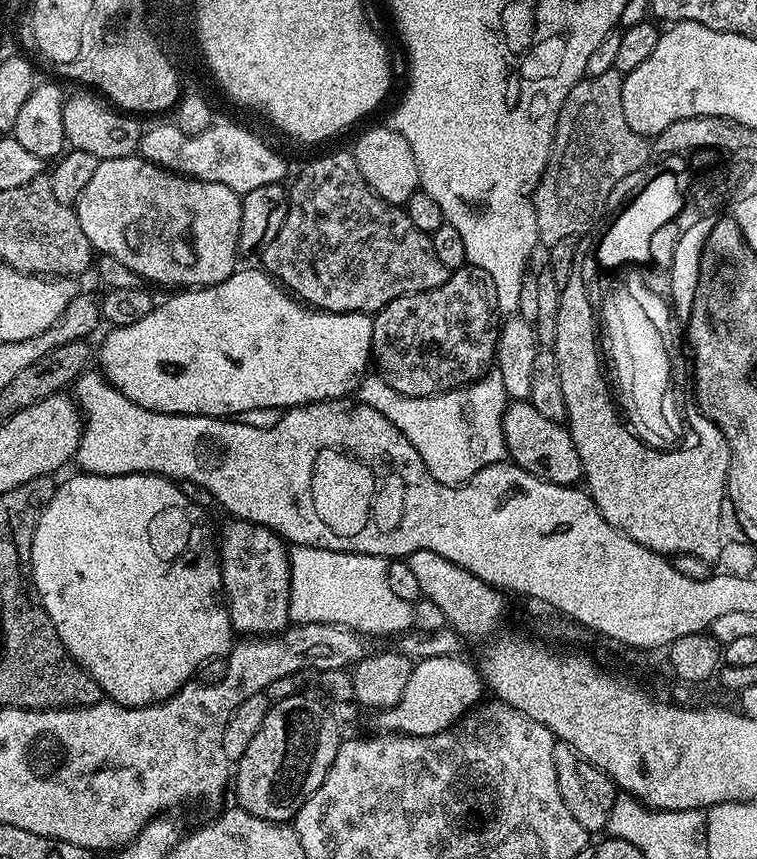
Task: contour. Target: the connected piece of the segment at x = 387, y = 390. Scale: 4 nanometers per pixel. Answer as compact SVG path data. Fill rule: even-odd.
M495 370L485 372L479 380L471 384L456 388L453 392L442 392L439 396L398 394L398 390L390 387L379 374L368 374L358 385L358 400L359 403L378 410L378 414L386 414L386 418L390 418L390 422L394 422L394 426L398 426L398 430L406 434L410 446L418 450L420 460L426 462L426 470L430 470L430 474L440 484L467 484L471 476L478 474L478 470L491 464L499 464L508 456L508 447L502 432L502 418L510 401L506 394L506 386L502 386L502 374Z

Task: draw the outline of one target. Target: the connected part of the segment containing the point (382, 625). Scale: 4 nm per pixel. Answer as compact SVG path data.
M296 546L289 551L288 561L289 621L298 624L337 624L359 632L365 638L395 637L412 628L412 605L402 602L402 598L394 594L388 577L389 561L385 557Z

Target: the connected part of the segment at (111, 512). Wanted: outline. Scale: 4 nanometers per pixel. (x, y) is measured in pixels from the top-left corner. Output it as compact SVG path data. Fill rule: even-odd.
M131 472L125 476L89 476L87 474L75 474L64 485L56 488L54 498L44 507L44 513L40 515L38 526L34 530L34 538L32 539L32 580L36 584L36 593L40 595L40 601L44 604L46 614L50 614L50 622L54 622L54 630L58 630L58 638L62 638L62 646L66 646L66 650L77 662L83 666L89 674L94 678L94 682L98 682L98 686L103 690L105 697L114 701L115 704L121 704L127 708L141 708L142 706L150 706L162 702L166 698L170 698L184 684L189 683L199 673L202 665L207 660L227 657L232 651L234 643L234 629L232 619L228 613L228 605L224 599L222 591L222 574L220 573L220 553L218 551L218 532L212 529L212 524L208 521L208 516L204 513L204 508L200 504L195 504L186 493L183 492L181 485L175 480L169 480L167 476L153 476L150 472Z

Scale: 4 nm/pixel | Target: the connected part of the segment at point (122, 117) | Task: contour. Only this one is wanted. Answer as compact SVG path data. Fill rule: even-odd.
M80 90L77 96L69 95L62 110L62 130L65 141L72 148L86 150L99 160L126 158L137 155L140 146L142 127L135 115L117 110L107 99L88 90Z

